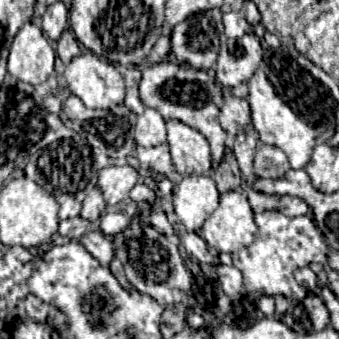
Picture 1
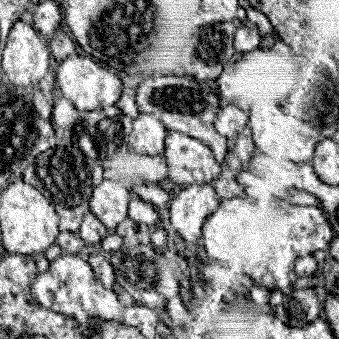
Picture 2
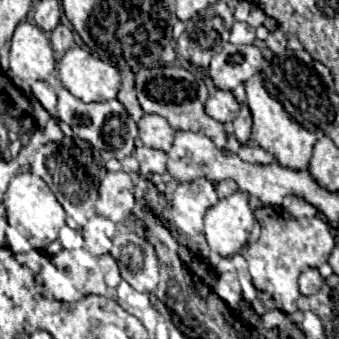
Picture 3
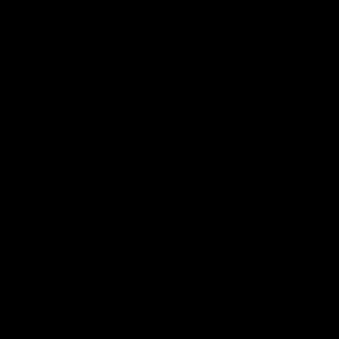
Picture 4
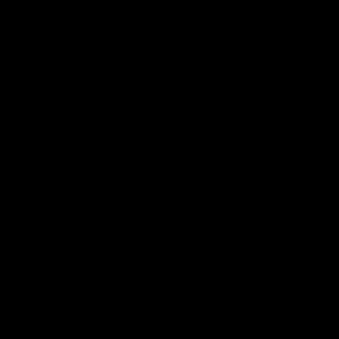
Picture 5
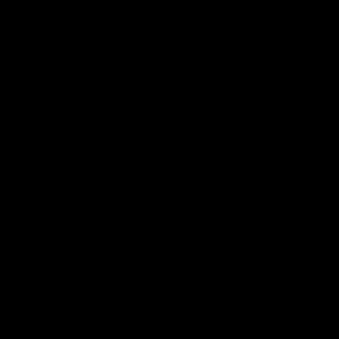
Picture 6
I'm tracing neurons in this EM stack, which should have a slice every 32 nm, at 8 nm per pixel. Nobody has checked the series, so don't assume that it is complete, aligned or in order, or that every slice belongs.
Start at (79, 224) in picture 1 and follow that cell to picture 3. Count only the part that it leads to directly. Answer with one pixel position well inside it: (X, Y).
(71, 239)

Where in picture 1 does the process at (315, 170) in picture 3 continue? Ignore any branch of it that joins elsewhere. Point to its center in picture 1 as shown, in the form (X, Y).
(331, 170)

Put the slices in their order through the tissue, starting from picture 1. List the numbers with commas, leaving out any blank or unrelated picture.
1, 2, 3

